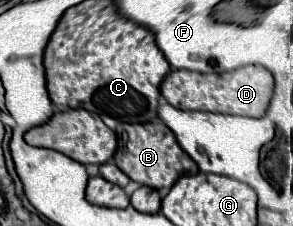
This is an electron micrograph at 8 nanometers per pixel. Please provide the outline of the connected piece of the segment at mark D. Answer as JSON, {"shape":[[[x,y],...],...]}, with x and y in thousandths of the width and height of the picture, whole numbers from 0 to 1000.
{"shape":[[[840,288],[805,314],[724,332],[724,323],[669,323],[669,314],[587,314],[560,341],[546,403],[580,465],[608,465],[614,482],[662,491],[730,491],[730,500],[785,500],[785,509],[840,509],[840,518],[894,518],[915,482],[935,341],[915,305],[887,288]]]}

